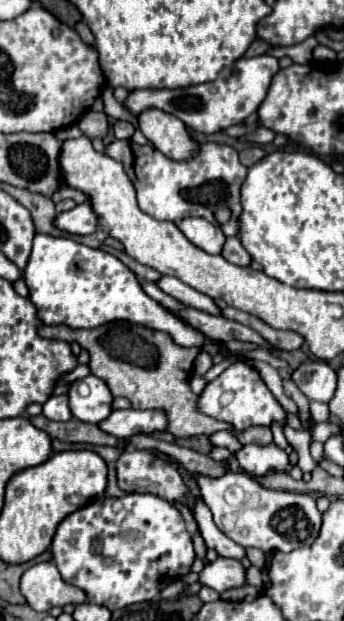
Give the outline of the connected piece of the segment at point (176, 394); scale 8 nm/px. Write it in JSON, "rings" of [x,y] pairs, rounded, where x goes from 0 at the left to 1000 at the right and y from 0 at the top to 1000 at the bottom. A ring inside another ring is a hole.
{"rings":[[[326,517],[308,527],[273,530],[209,530],[198,523],[128,523],[116,527],[116,539],[134,546],[180,546],[180,549],[227,549],[238,562],[256,562],[267,604],[302,610],[331,639],[366,639],[384,646],[390,659],[483,659],[494,684],[488,694],[517,707],[570,704],[570,700],[616,700],[645,691],[674,691],[669,681],[634,678],[622,671],[593,668],[576,659],[576,636],[552,626],[552,604],[564,591],[564,578],[581,568],[576,559],[529,559],[500,539],[477,533],[453,533],[378,517]],[[360,578],[453,578],[453,591],[424,594],[384,581]]]}

